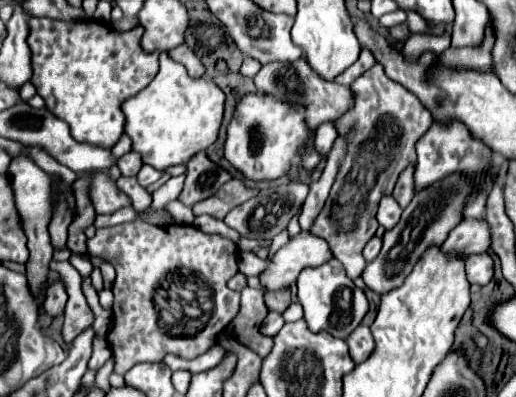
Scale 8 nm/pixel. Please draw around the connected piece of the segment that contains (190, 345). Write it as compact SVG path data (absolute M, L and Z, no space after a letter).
M132 221L98 229L96 235L86 241L86 247L90 255L116 257L116 281L112 287L114 327L108 333L108 343L112 349L114 373L118 375L124 375L144 361L162 361L170 353L182 359L200 357L218 343L218 335L240 311L240 293L226 287L226 281L238 273L238 247L222 235L206 235L192 225L158 227L146 221Z

